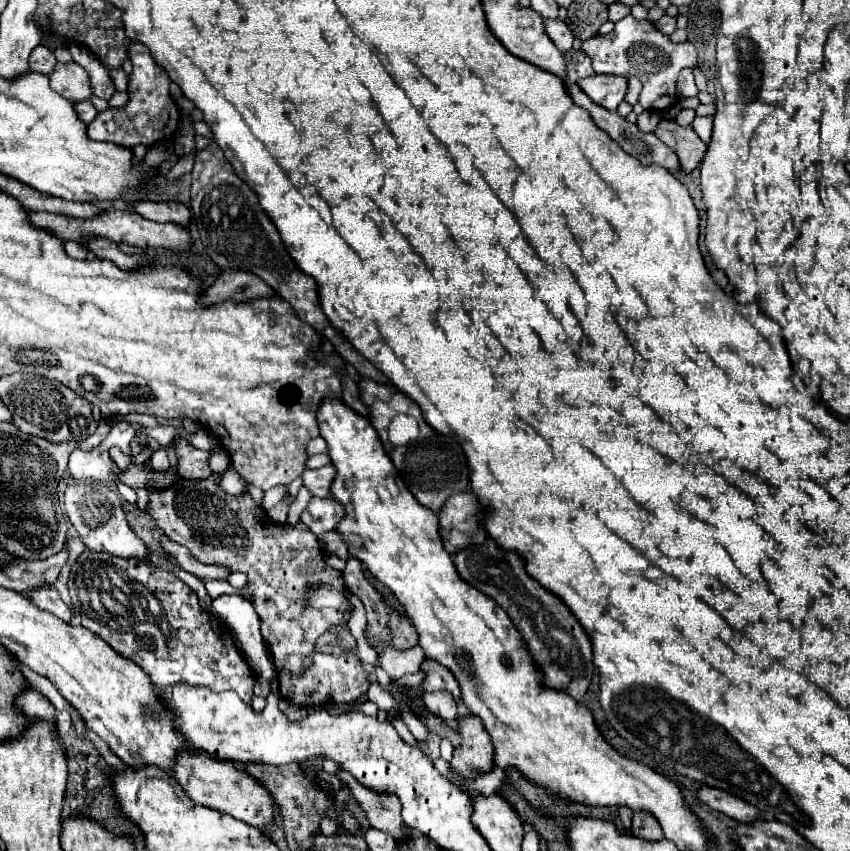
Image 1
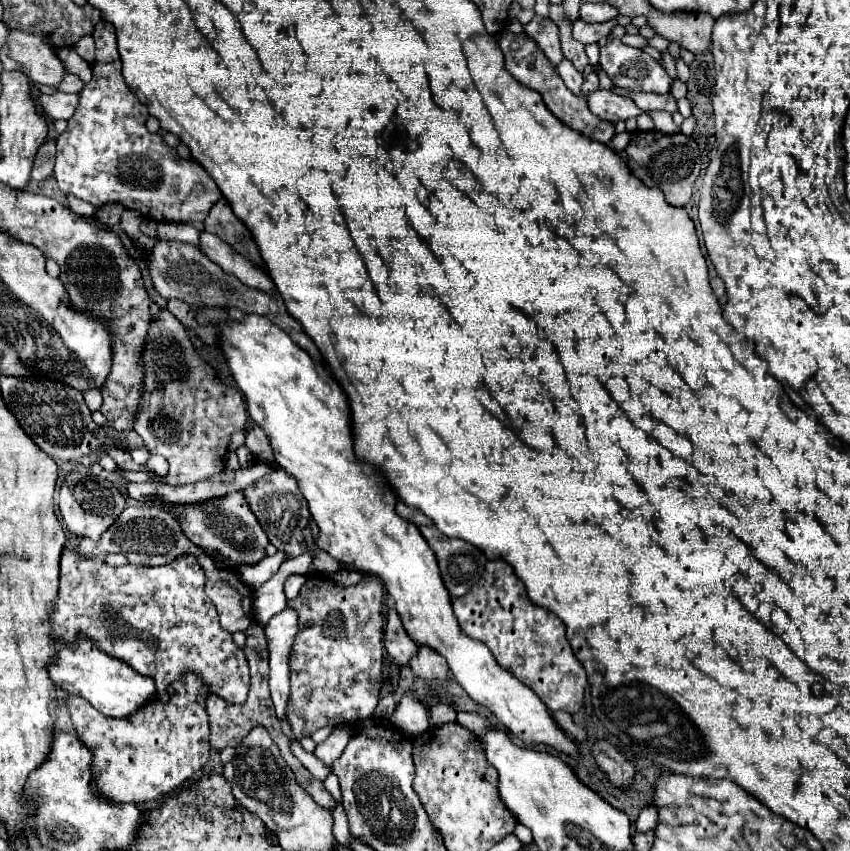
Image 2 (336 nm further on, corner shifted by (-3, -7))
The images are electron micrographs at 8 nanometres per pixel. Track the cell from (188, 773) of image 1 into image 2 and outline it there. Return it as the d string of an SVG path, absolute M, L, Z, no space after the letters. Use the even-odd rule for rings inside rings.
M193 671L183 673L175 685L167 687L167 693L171 697L169 703L161 703L159 699L147 701L137 713L131 717L115 719L99 713L89 701L83 697L71 695L67 697L67 707L71 713L71 721L75 727L75 733L79 741L93 753L93 763L91 763L91 773L93 781L97 785L97 791L115 801L115 803L145 803L145 801L155 801L163 795L169 795L177 787L183 785L185 779L193 777L209 759L209 717L207 717L207 697L211 695L207 683Z

